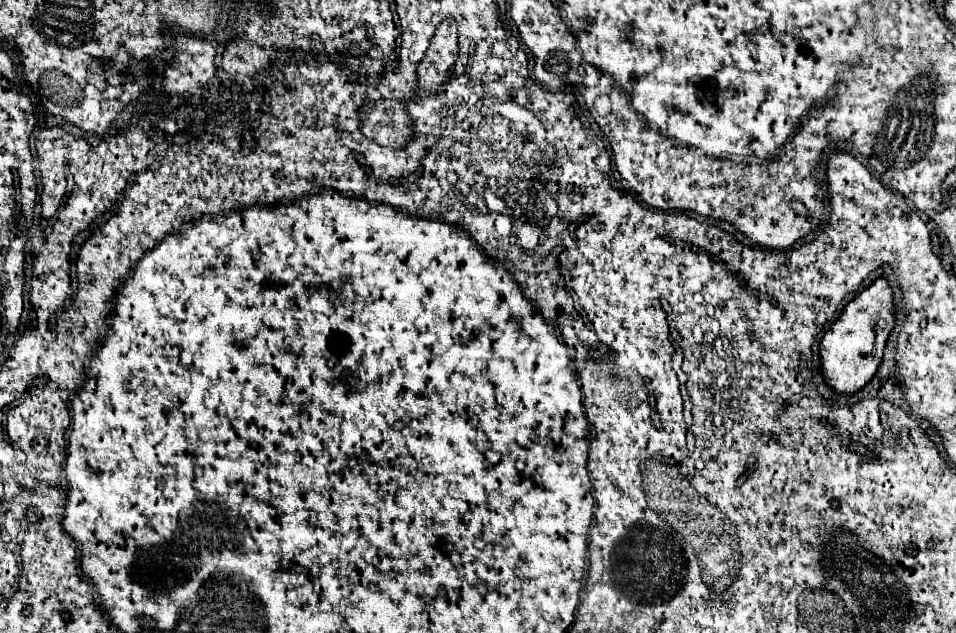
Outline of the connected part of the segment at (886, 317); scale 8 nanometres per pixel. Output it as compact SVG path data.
M885 277L875 279L863 293L847 303L841 317L825 333L819 351L823 375L837 393L855 393L871 381L883 359L883 349L895 327L895 319L895 297Z

